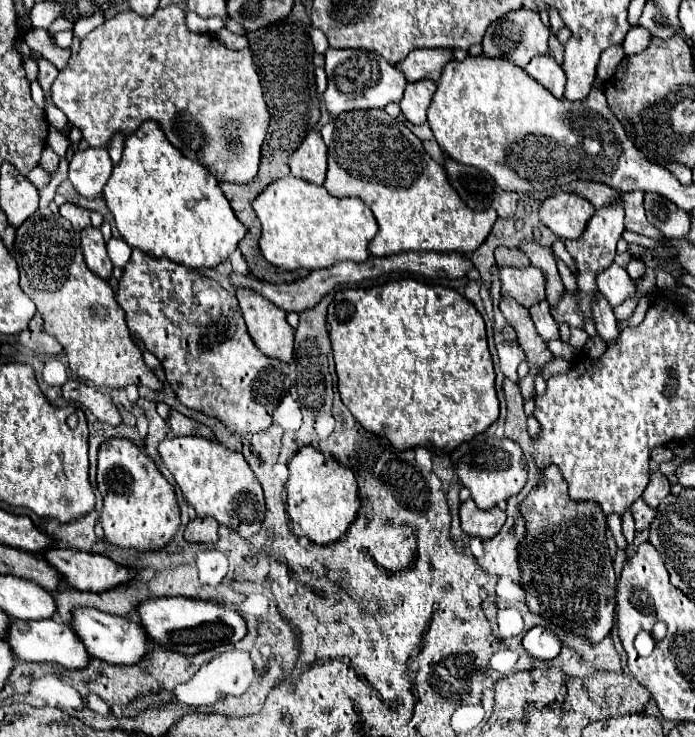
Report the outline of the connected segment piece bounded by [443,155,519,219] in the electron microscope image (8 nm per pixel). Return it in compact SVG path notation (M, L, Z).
M445 155L445 173L451 187L465 199L471 209L493 207L499 217L507 219L513 215L519 195L515 191L505 191L497 187L493 177L481 169L463 165Z

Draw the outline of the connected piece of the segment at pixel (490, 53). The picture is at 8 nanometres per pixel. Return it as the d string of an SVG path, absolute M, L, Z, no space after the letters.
M517 9L509 11L505 17L493 21L483 37L483 51L487 57L503 57L513 61L517 67L525 67L535 55L547 55L549 39L549 29L541 23L537 11L527 11L527 9Z

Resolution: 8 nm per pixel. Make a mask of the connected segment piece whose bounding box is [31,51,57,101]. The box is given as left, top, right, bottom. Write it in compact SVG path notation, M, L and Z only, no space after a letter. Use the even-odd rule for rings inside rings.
M31 51L31 57L33 57L33 59L37 61L37 65L39 65L39 77L37 77L37 81L41 83L43 91L45 91L45 99L51 101L49 91L51 91L51 83L53 83L55 77L57 77L57 67L55 67L53 63L49 63L47 59L43 59L37 51Z

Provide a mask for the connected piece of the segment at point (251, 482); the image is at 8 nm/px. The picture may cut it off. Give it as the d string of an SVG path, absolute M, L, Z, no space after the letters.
M167 437L159 443L159 453L199 517L213 517L241 537L251 537L261 529L265 517L263 489L239 451L205 437Z

